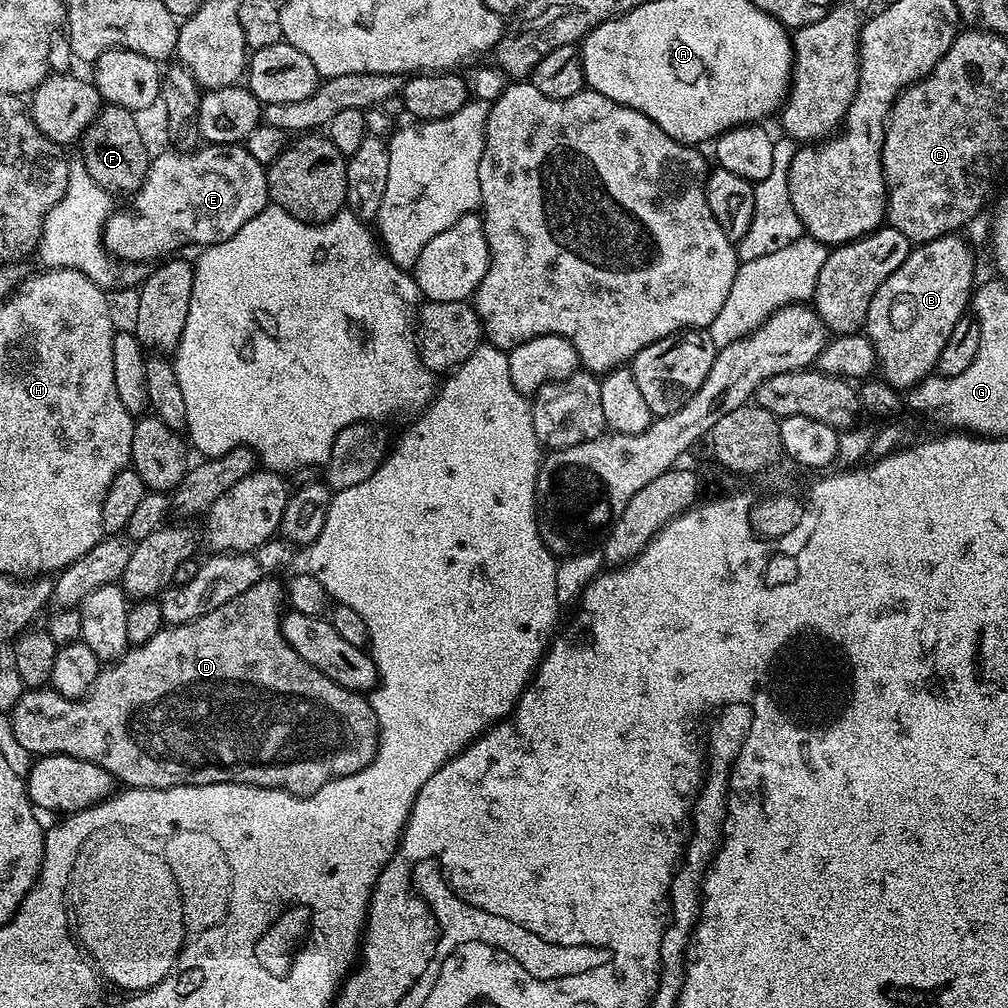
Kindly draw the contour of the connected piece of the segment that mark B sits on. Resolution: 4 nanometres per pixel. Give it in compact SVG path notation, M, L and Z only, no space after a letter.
M949 234L913 247L906 262L878 286L870 302L866 335L876 352L884 383L897 390L909 390L933 375L954 322L969 311L975 276L976 260L967 242L960 234Z

